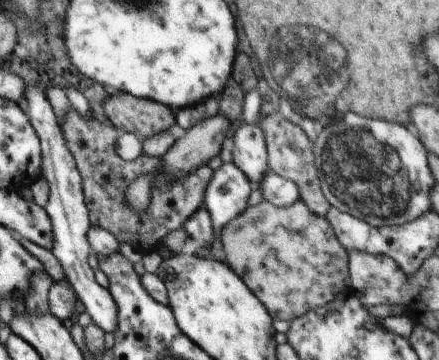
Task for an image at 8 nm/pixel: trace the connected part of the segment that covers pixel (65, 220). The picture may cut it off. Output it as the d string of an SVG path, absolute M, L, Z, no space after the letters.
M26 86L24 98L18 103L28 115L29 121L40 139L42 151L42 173L49 184L49 197L45 211L49 214L54 235L52 253L59 260L65 272L66 279L78 299L83 303L85 312L89 313L92 322L104 332L114 333L118 330L118 307L111 292L103 288L95 280L94 272L88 262L93 249L88 242L88 229L91 226L91 216L84 200L82 177L65 141L62 127L54 114L46 92L36 87L35 91Z

